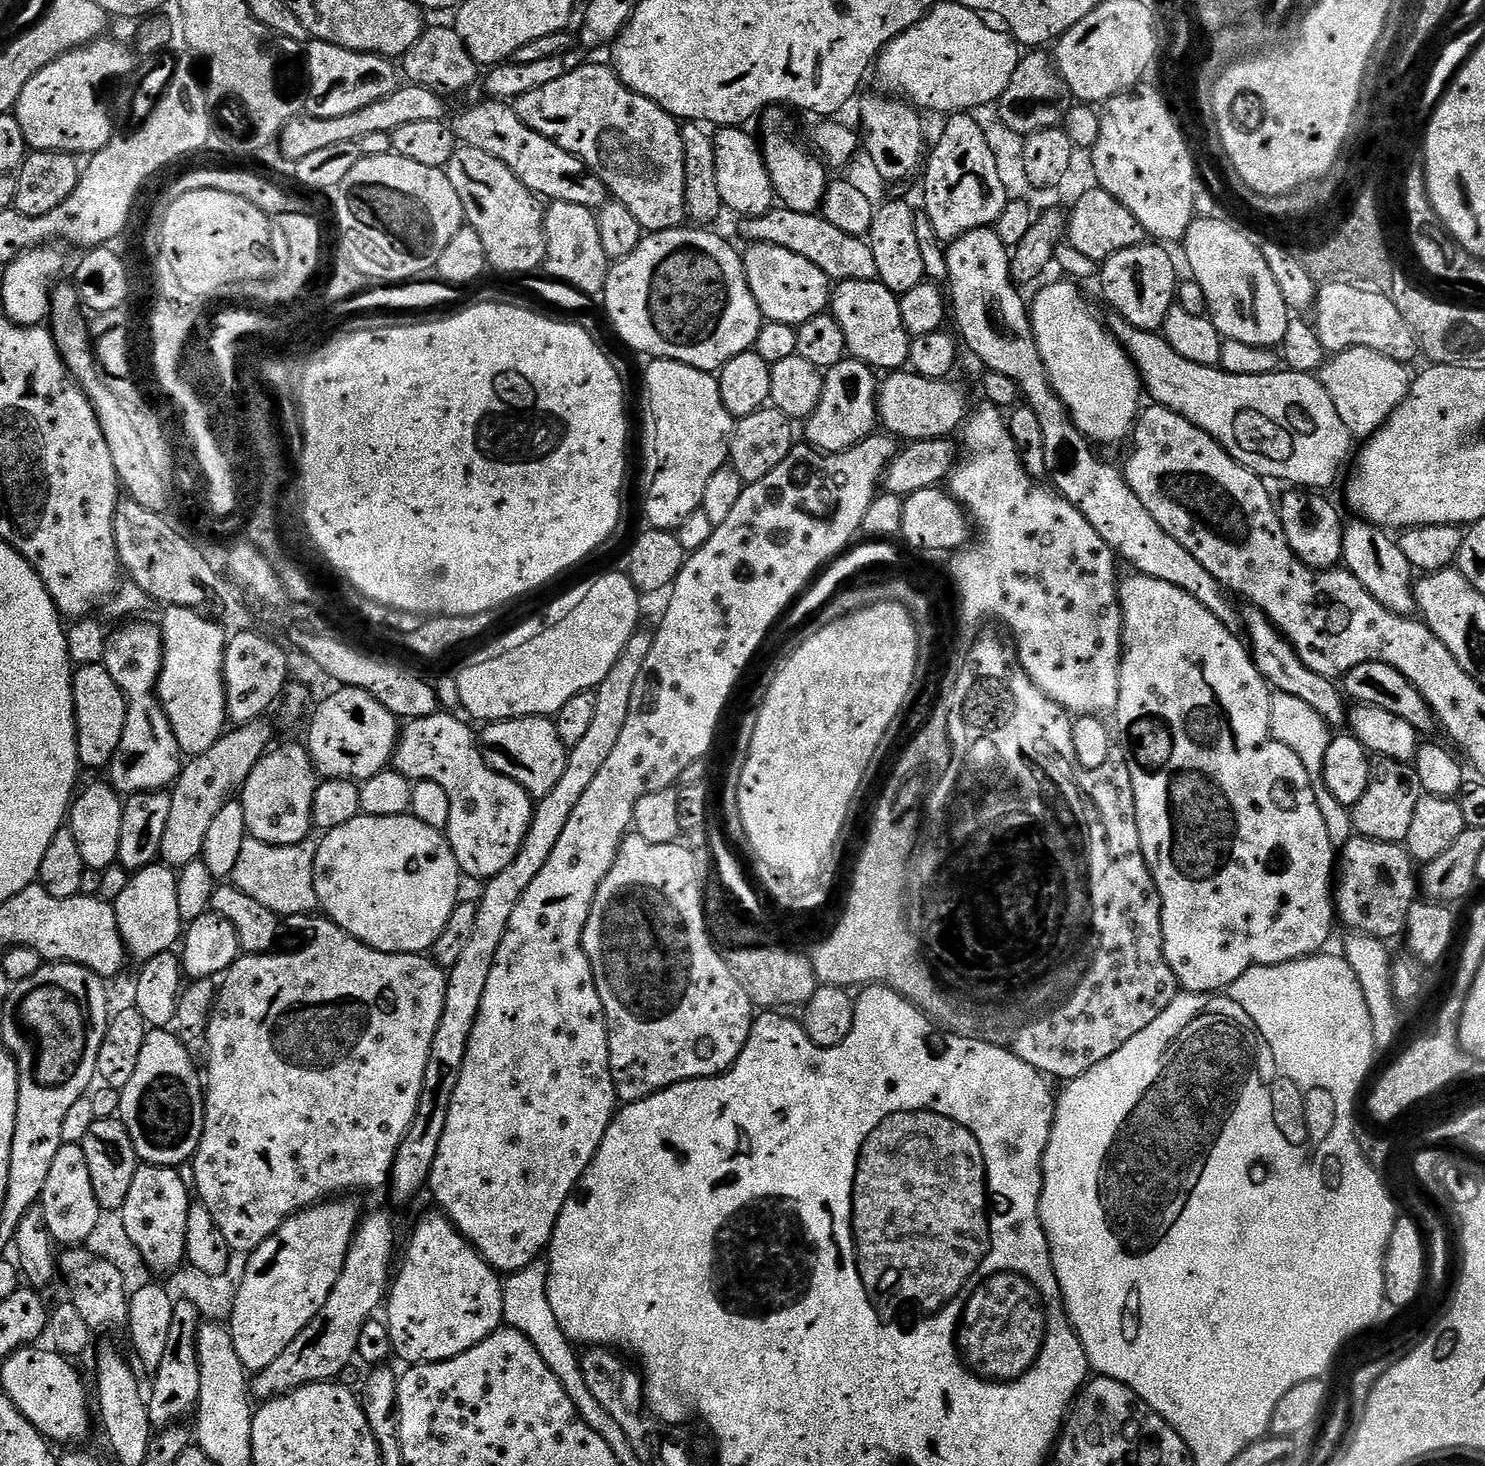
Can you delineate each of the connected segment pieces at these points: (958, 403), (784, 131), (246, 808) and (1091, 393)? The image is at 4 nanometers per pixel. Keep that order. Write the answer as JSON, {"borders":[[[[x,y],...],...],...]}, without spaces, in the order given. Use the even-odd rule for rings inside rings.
{"borders":[[[[892,370],[885,376],[878,384],[878,420],[885,433],[904,442],[942,440],[951,437],[968,419],[967,394],[958,385],[948,384],[952,382],[947,379],[931,380],[911,370]]],[[[773,106],[765,108],[759,117],[759,120],[761,119],[759,135],[762,137],[764,162],[768,167],[768,173],[776,191],[777,201],[783,207],[794,210],[798,214],[807,212],[816,214],[821,211],[824,194],[830,183],[830,175],[828,176],[827,170],[824,169],[823,162],[816,160],[817,153],[815,151],[812,153],[800,141],[791,114],[793,115],[787,107]],[[762,135],[764,135],[764,140]]],[[[303,743],[275,748],[265,752],[254,770],[250,770],[250,778],[246,778],[238,793],[238,802],[251,839],[274,846],[294,846],[309,839],[311,832],[308,831],[314,828],[312,806],[318,787],[318,773]]],[[[1061,279],[1057,284],[1046,285],[1030,300],[1032,333],[1038,354],[1046,366],[1052,389],[1066,406],[1080,433],[1097,445],[1116,444],[1133,431],[1142,411],[1142,381],[1127,352],[1106,327],[1105,321],[1104,324],[1100,321],[1099,314],[1092,312],[1083,294],[1076,289],[1079,287]]]]}

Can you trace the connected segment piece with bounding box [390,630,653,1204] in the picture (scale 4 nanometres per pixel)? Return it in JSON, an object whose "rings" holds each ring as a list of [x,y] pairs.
{"rings":[[[637,630],[630,642],[626,642],[622,654],[618,654],[618,662],[610,666],[610,674],[606,674],[606,678],[602,678],[602,682],[594,690],[596,701],[592,725],[588,727],[582,742],[568,749],[568,765],[566,770],[562,770],[562,778],[558,778],[550,794],[535,801],[528,833],[514,862],[510,862],[510,866],[506,866],[502,874],[493,876],[483,885],[484,893],[478,899],[474,914],[474,931],[470,933],[468,944],[458,962],[454,962],[454,966],[447,969],[446,1002],[442,1006],[438,1030],[434,1030],[434,1042],[430,1042],[426,1078],[422,1078],[422,1098],[418,1098],[414,1122],[410,1122],[410,1130],[406,1130],[402,1146],[398,1146],[398,1154],[392,1163],[390,1189],[392,1188],[392,1200],[396,1204],[408,1204],[420,1191],[425,1191],[434,1158],[438,1154],[438,1142],[442,1142],[442,1130],[446,1130],[446,1114],[450,1114],[450,1102],[454,1098],[454,1086],[458,1086],[458,1078],[462,1074],[462,1062],[466,1058],[470,1034],[482,1006],[482,994],[486,994],[486,981],[490,978],[490,970],[494,970],[498,946],[502,946],[502,938],[506,938],[510,917],[514,915],[514,906],[518,906],[522,894],[526,894],[526,886],[530,886],[530,882],[538,878],[538,870],[546,866],[554,845],[558,838],[562,838],[562,830],[566,830],[566,822],[570,822],[570,814],[574,814],[574,806],[578,806],[582,794],[586,794],[594,777],[610,759],[610,754],[626,727],[626,714],[630,714],[630,694],[634,694],[634,682],[638,682],[638,674],[642,674],[642,665],[650,655],[652,638],[651,631]]]}

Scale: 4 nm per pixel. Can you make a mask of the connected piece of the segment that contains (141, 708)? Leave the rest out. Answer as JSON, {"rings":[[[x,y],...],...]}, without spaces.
{"rings":[[[136,618],[131,622],[121,623],[107,633],[103,665],[105,670],[118,682],[122,694],[128,703],[126,714],[126,730],[122,730],[122,742],[118,742],[118,750],[114,750],[114,758],[106,769],[107,779],[113,788],[125,797],[135,796],[138,792],[163,792],[176,783],[182,767],[182,753],[174,738],[174,730],[166,718],[164,708],[160,705],[156,694],[156,683],[160,680],[160,666],[164,661],[164,636],[160,633],[159,623],[147,624],[144,618]]]}

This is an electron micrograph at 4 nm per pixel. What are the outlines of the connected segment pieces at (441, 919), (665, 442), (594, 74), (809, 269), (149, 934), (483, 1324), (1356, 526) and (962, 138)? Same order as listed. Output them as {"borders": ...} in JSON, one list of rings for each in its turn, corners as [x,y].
{"borders":[[[[361,814],[323,833],[316,845],[314,890],[317,905],[342,931],[379,952],[427,953],[434,942],[438,942],[438,934],[446,930],[450,914],[454,914],[457,904],[461,903],[460,880],[462,873],[447,835],[434,826],[426,826],[426,822],[411,814],[390,818]]],[[[652,358],[647,361],[647,364],[648,369],[644,372],[644,392],[648,395],[648,405],[644,408],[644,432],[648,435],[644,440],[644,448],[648,451],[648,457],[644,460],[644,516],[648,519],[648,522],[646,522],[648,528],[657,528],[663,532],[676,532],[690,514],[694,514],[695,511],[701,509],[702,494],[706,494],[706,485],[709,484],[710,478],[714,478],[716,471],[729,463],[736,420],[730,414],[730,410],[726,410],[726,406],[722,406],[720,381],[713,373],[703,372],[694,366],[686,366],[677,360],[657,360]]],[[[585,62],[573,72],[562,74],[562,78],[557,78],[555,82],[519,96],[514,102],[518,118],[522,118],[530,130],[550,138],[550,142],[562,146],[562,150],[580,157],[589,172],[593,172],[608,187],[609,197],[622,202],[622,206],[626,206],[626,210],[638,218],[645,233],[681,227],[688,214],[681,125],[675,116],[662,110],[662,106],[650,102],[650,98],[642,98],[642,94],[625,86],[615,68],[607,63],[592,63]]],[[[749,243],[747,247],[742,252],[746,282],[765,321],[799,326],[810,318],[825,315],[830,304],[830,281],[814,262],[794,254],[794,250],[782,250],[782,246]]],[[[163,862],[141,868],[129,879],[122,894],[115,900],[116,922],[127,955],[143,962],[154,954],[171,952],[181,943],[182,921],[178,914],[177,873]]],[[[439,1210],[428,1212],[416,1224],[416,1229],[412,1232],[412,1237],[408,1240],[408,1249],[404,1252],[404,1261],[399,1261],[398,1271],[395,1273],[394,1279],[390,1284],[390,1291],[386,1297],[386,1312],[388,1308],[388,1316],[386,1315],[386,1323],[388,1325],[388,1333],[392,1339],[392,1351],[397,1357],[401,1356],[405,1360],[405,1365],[415,1366],[417,1364],[433,1364],[434,1362],[442,1362],[454,1358],[458,1354],[462,1354],[466,1350],[470,1350],[474,1346],[478,1346],[478,1342],[482,1342],[486,1337],[492,1335],[497,1328],[501,1327],[504,1319],[504,1286],[502,1283],[501,1273],[491,1268],[480,1256],[479,1252],[472,1247],[469,1240],[455,1228]]],[[[1359,518],[1353,521],[1345,527],[1342,538],[1343,567],[1352,572],[1354,578],[1358,578],[1358,582],[1386,606],[1386,610],[1399,616],[1412,616],[1417,611],[1414,569],[1406,554],[1402,554],[1399,543],[1393,537],[1391,540],[1385,529]]],[[[952,114],[947,117],[944,129],[928,156],[928,165],[924,168],[924,204],[922,211],[930,218],[934,226],[934,234],[938,234],[941,242],[956,240],[967,232],[976,232],[979,228],[995,225],[996,220],[1002,214],[1002,210],[1008,204],[1008,196],[1001,179],[998,178],[997,163],[990,143],[986,140],[986,134],[972,114]]]]}

